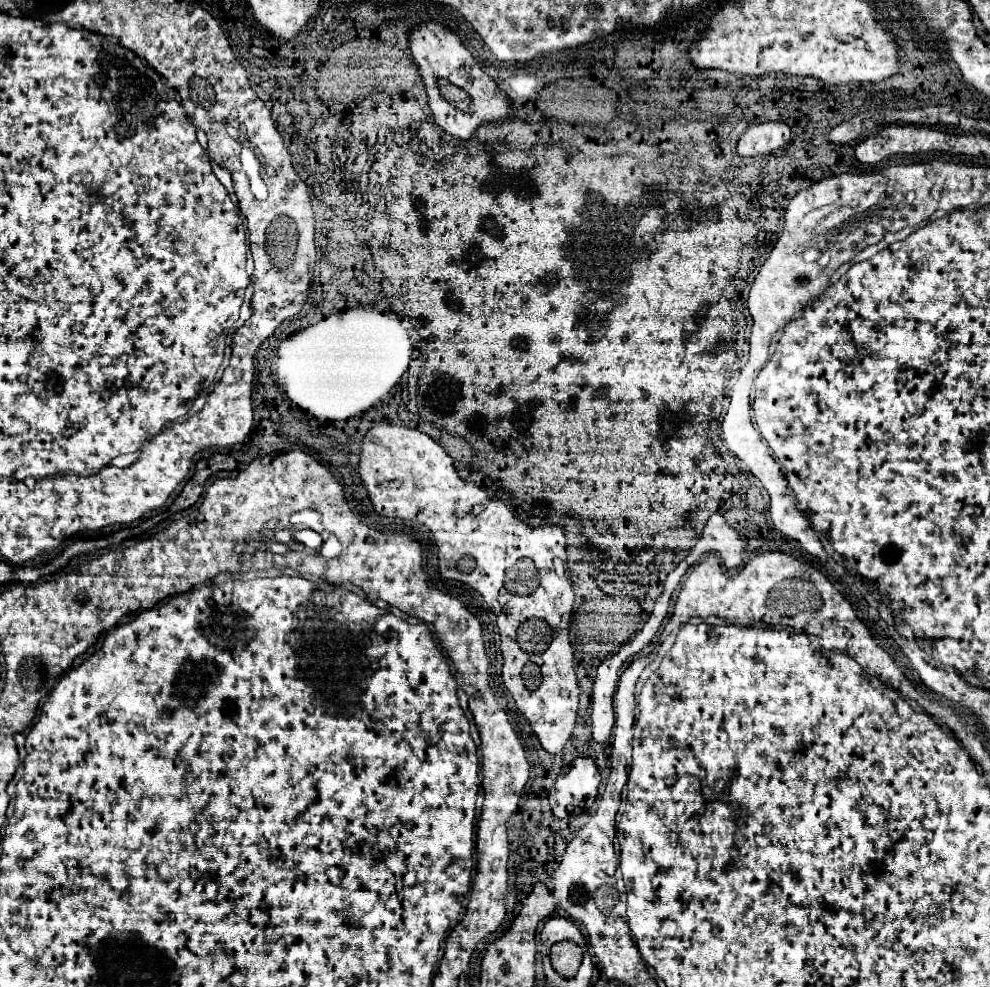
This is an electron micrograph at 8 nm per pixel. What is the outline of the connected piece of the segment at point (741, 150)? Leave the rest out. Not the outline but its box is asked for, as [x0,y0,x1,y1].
[737,121,791,157]

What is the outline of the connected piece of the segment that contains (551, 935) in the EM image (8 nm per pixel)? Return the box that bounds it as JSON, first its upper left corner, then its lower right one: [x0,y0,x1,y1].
[541,917,585,947]

